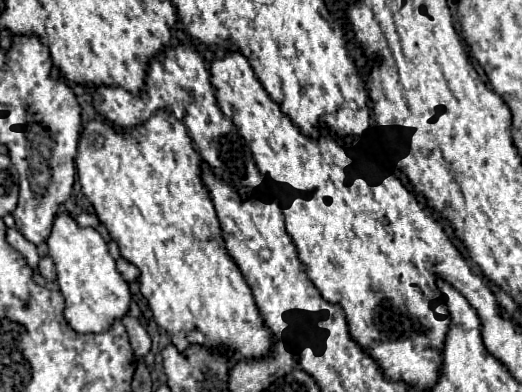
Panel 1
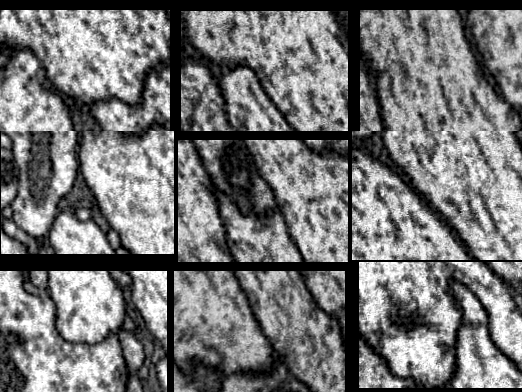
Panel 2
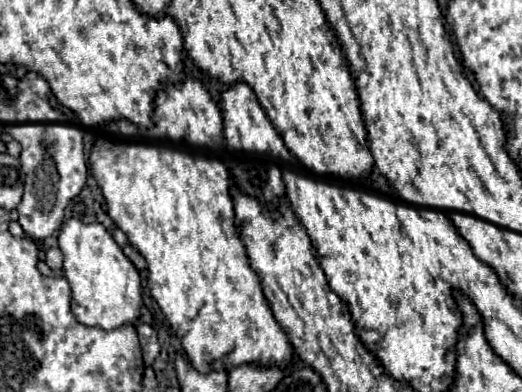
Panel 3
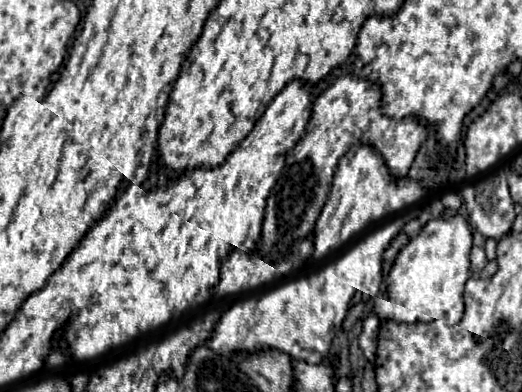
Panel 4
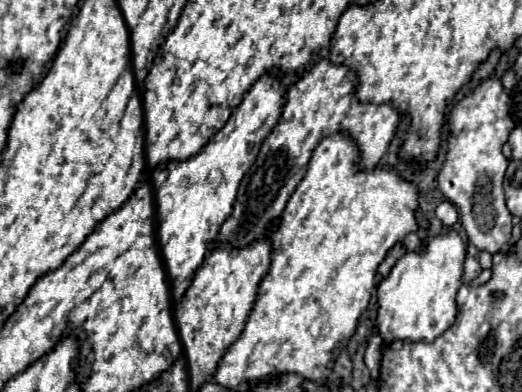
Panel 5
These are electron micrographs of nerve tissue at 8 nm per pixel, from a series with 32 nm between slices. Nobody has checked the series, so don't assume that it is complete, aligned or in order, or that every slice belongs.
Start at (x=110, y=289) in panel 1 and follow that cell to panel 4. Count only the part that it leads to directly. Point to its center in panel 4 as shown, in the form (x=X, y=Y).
(x=425, y=287)

